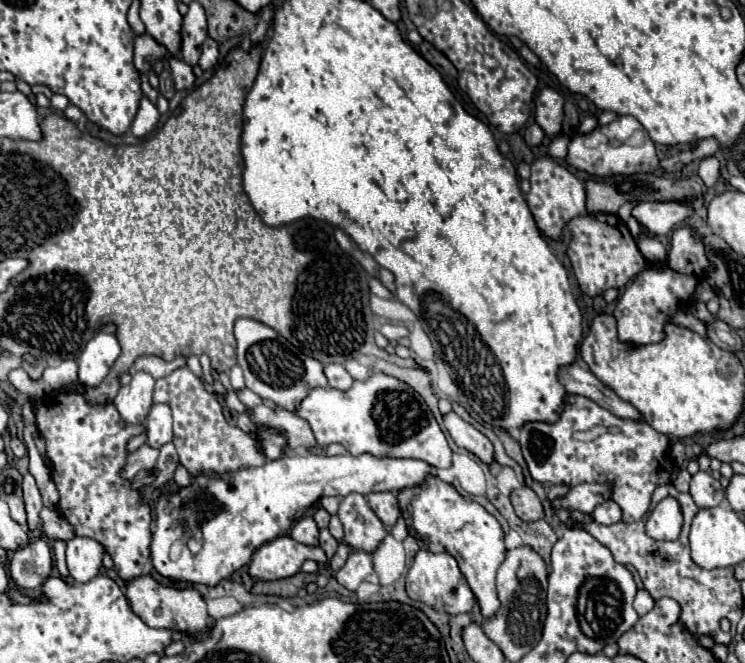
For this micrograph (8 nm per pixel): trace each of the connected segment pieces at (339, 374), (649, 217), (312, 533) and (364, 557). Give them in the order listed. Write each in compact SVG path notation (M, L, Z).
M330 363L324 367L324 373L328 377L328 383L332 389L340 389L340 391L348 391L354 383L354 379L350 377L350 373L342 367L342 365L336 365L336 363Z
M682 201L640 203L632 209L632 215L652 235L666 235L670 229L674 229L686 217L694 215L694 205L692 203L682 203Z
M304 517L300 519L292 531L290 531L290 537L302 545L308 545L308 547L316 547L318 545L318 527L314 523L312 517Z
M354 551L350 553L344 567L334 575L340 585L344 585L350 591L356 591L362 581L378 583L378 575L372 565L372 555L366 551Z

